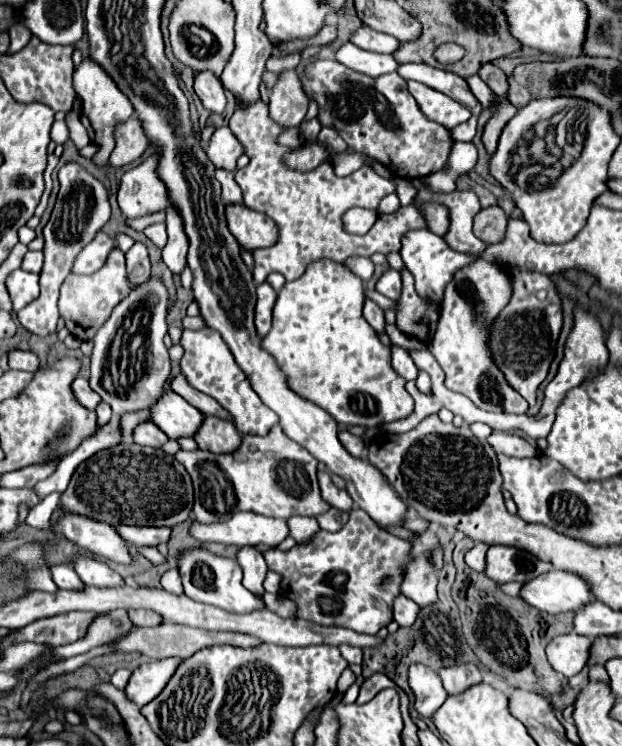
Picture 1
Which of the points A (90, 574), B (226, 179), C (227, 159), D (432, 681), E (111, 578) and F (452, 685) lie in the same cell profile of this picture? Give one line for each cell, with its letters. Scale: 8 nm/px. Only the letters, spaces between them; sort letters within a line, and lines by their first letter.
A E
B
C
D
F

